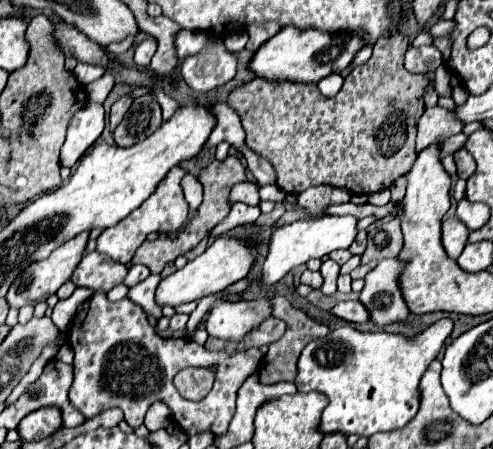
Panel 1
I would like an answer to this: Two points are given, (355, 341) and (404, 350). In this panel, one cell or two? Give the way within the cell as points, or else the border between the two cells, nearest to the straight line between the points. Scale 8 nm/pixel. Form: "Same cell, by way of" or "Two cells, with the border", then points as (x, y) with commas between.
Same cell, by way of (380, 344)

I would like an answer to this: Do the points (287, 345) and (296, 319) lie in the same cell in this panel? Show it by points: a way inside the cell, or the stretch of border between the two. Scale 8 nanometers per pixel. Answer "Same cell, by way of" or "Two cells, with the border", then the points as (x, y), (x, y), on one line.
Same cell, by way of (294, 333)

